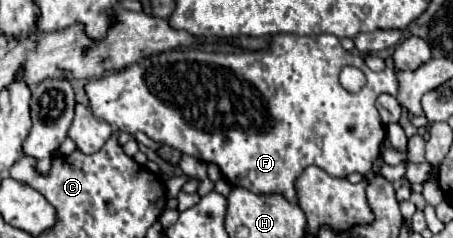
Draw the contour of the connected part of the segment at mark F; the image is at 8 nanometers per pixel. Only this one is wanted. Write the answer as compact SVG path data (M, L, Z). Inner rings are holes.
M274 35L268 49L260 49L260 51L250 51L250 53L206 53L206 51L192 51L192 57L188 57L188 63L166 63L166 61L156 61L156 63L134 63L130 65L124 73L100 79L100 81L90 81L86 85L86 93L90 97L90 107L94 111L94 115L98 119L104 119L110 125L116 125L118 131L126 131L126 133L136 133L136 131L144 131L150 139L154 141L162 141L168 143L176 149L180 149L186 155L192 155L204 163L214 163L220 167L222 177L232 185L232 187L246 187L254 193L278 193L282 197L286 197L290 203L298 199L296 195L296 179L302 175L302 171L310 165L316 165L320 169L324 169L328 175L332 177L348 177L350 173L362 173L366 175L374 161L380 155L380 145L386 137L386 127L378 115L376 109L376 99L382 93L390 93L392 97L396 97L398 93L398 79L396 73L392 69L384 69L380 73L374 73L372 69L368 69L368 65L364 63L362 55L352 55L346 53L338 41L336 35L316 35L316 37L302 37L302 35ZM346 65L354 65L358 67L364 75L366 75L366 85L358 91L358 93L350 93L346 91L340 81L338 81L338 73L342 67Z

